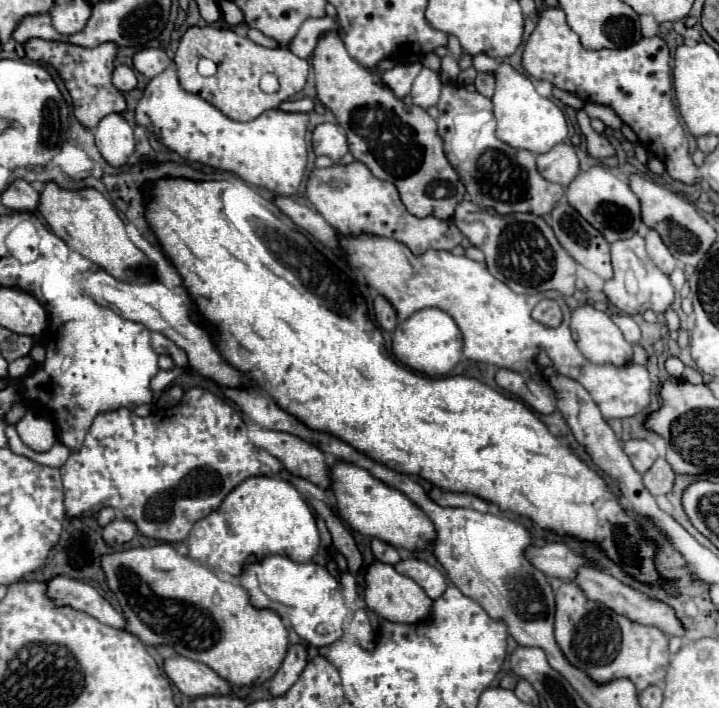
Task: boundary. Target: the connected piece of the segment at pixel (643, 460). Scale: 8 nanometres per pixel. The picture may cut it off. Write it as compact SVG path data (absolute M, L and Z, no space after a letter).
M627 441L623 445L623 449L625 449L625 453L629 455L633 467L639 473L645 473L655 463L655 459L659 457L657 449L649 441Z

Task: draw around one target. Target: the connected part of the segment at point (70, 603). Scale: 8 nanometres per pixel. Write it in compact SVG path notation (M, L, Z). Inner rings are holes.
M55 575L49 579L47 591L49 599L53 599L57 607L73 607L77 611L85 611L91 617L115 629L125 627L123 615L119 615L89 583L71 579L67 575Z

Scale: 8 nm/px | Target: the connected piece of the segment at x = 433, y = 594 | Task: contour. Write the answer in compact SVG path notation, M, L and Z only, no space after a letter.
M413 557L413 559L405 559L405 561L399 561L395 565L395 569L401 573L401 575L407 575L411 577L415 583L419 583L423 587L423 591L431 597L431 599L437 599L443 591L445 591L445 577L441 575L439 569L431 567L429 563Z

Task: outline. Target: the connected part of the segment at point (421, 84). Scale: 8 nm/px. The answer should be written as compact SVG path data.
M423 69L415 83L413 83L413 89L411 89L411 97L413 97L413 103L427 109L431 105L435 105L439 101L439 91L441 91L441 79L435 71L431 69Z

